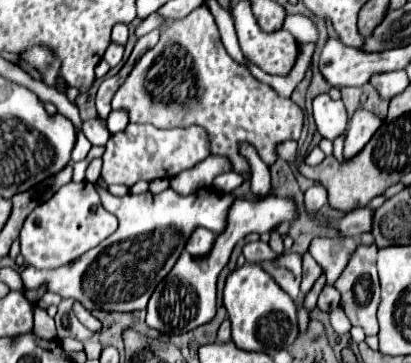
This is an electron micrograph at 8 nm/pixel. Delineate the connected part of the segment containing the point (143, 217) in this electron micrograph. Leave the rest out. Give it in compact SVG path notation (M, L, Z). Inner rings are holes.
M100 187L96 189L102 197L104 209L118 217L118 229L72 265L52 271L36 267L26 267L22 271L24 287L40 289L44 285L46 291L56 293L62 299L80 301L88 311L132 313L146 309L158 281L172 271L194 229L204 227L220 235L224 225L228 225L228 209L236 199L234 195L220 193L214 187L200 189L192 195L180 195L174 189L166 189L158 195L142 193L126 197L114 197Z

